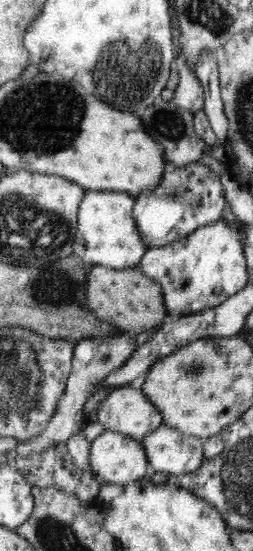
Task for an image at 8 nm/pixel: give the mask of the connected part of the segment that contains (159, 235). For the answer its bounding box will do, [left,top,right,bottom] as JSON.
[132,162,226,248]

